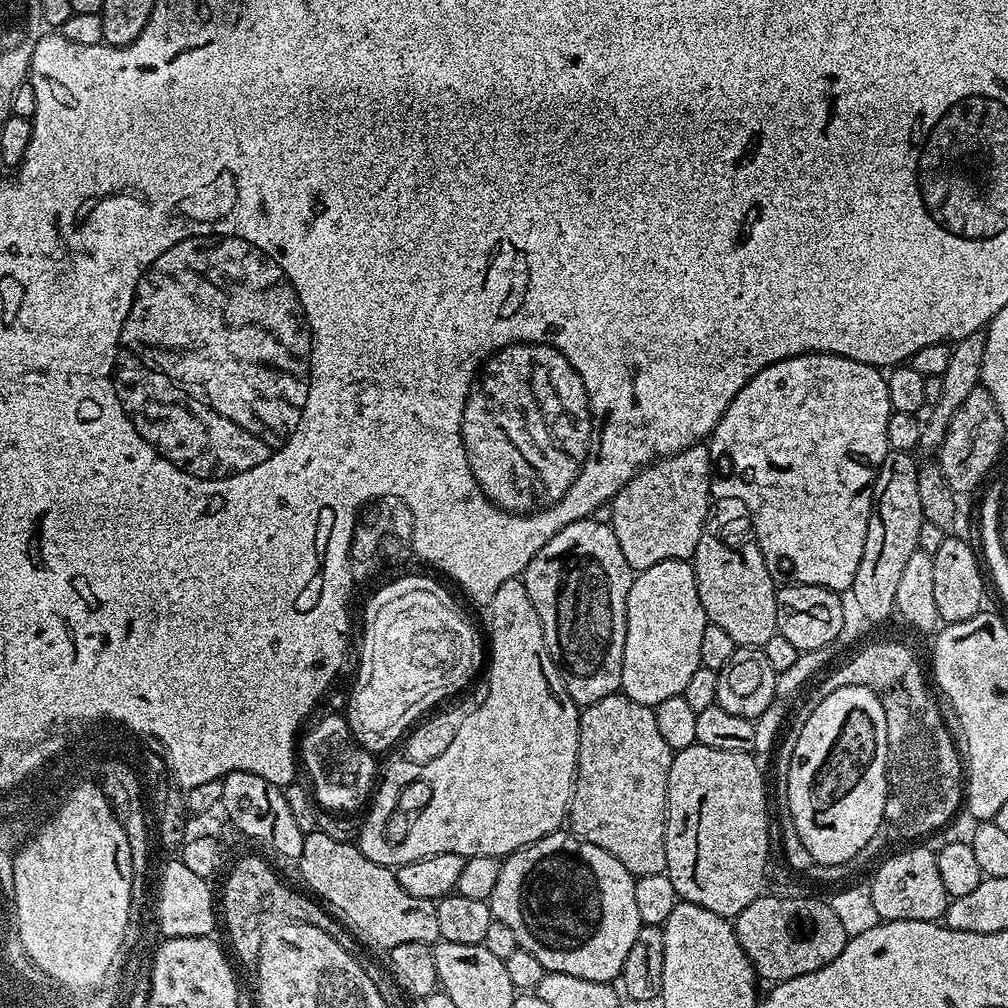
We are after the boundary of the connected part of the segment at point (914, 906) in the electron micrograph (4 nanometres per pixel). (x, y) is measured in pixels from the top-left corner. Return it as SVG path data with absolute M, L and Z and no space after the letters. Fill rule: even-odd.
M908 846L905 852L892 856L870 877L874 907L881 921L885 920L931 920L939 921L948 909L950 897L942 878L938 875L936 852L928 848Z

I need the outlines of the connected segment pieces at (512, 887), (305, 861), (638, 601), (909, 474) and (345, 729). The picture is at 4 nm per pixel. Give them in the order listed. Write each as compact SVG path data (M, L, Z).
M557 830L548 836L543 836L541 840L534 841L533 844L526 845L525 848L518 849L501 863L498 882L494 886L494 894L490 903L495 920L510 926L516 939L517 948L534 954L534 958L538 958L538 962L542 962L545 972L574 974L574 978L586 978L590 982L612 982L619 977L622 966L626 962L626 954L630 954L630 946L634 946L634 938L638 938L638 930L642 927L634 899L635 885L636 877L630 870L626 870L626 866L622 866L622 862L618 862L618 858L606 854L606 850L602 850L590 842L581 840L579 836L572 835L571 831Z
M319 830L309 832L304 838L298 867L301 878L308 883L307 891L323 901L365 945L377 944L383 950L390 950L402 942L422 942L431 946L440 940L435 903L406 894L395 871L370 862L355 843L335 840Z
M667 560L635 573L626 598L626 646L620 683L623 695L649 706L684 695L686 682L702 667L702 630L708 624L689 561Z
M889 451L876 476L878 491L868 519L866 546L850 589L850 596L856 599L857 610L872 624L880 624L888 615L893 615L898 582L906 570L910 554L918 550L918 530L926 522L922 502L918 499L918 464L912 459L909 453Z
M343 715L324 716L306 732L298 744L298 756L303 771L305 768L312 779L310 788L317 805L332 814L352 814L348 812L355 808L363 809L373 791L372 779L376 776L377 757L356 741Z

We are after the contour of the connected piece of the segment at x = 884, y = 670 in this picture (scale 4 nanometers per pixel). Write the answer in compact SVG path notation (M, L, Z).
M884 640L881 644L866 645L841 668L826 675L821 675L804 692L809 691L805 696L797 695L791 701L787 719L778 733L780 745L776 748L776 756L780 762L786 762L792 756L794 742L802 730L804 720L814 714L818 702L822 702L826 694L834 694L834 690L842 690L842 686L866 686L876 692L876 697L882 702L882 710L886 710L888 810L883 835L888 835L892 840L916 842L919 836L928 836L946 827L952 815L962 808L962 757L957 741L950 728L948 733L944 716L932 697L933 689L925 665L924 668L920 665L919 658L906 645L896 640Z

